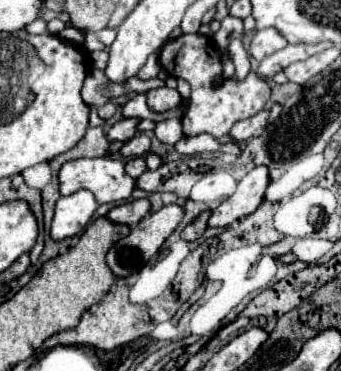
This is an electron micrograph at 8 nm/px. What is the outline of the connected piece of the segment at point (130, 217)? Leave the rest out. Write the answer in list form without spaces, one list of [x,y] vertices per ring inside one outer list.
[[[141,198],[141,200],[133,200],[133,202],[125,202],[125,204],[121,204],[121,206],[115,206],[115,208],[107,214],[107,218],[113,220],[113,222],[117,222],[117,224],[133,226],[133,224],[137,224],[143,216],[149,214],[149,208],[151,208],[149,200],[147,200],[147,198]]]

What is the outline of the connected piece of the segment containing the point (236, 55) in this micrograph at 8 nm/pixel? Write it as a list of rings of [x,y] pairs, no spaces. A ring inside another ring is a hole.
[[[235,38],[235,42],[231,42],[231,44],[227,46],[227,56],[229,56],[229,58],[233,60],[233,64],[235,64],[237,80],[243,80],[243,78],[249,74],[251,66],[249,66],[249,54],[247,54],[247,50],[243,48],[241,38]]]

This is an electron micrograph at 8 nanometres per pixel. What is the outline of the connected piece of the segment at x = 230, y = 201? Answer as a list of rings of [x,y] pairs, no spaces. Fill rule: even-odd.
[[[265,166],[253,168],[237,184],[235,194],[231,198],[227,198],[217,210],[213,210],[213,214],[209,218],[209,226],[223,228],[223,226],[233,224],[239,218],[245,218],[245,216],[253,214],[259,208],[259,204],[263,202],[267,184],[269,184],[267,168]]]

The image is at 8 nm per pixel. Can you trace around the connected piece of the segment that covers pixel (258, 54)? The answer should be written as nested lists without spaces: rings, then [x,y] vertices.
[[[267,28],[267,30],[257,30],[255,32],[249,52],[255,60],[263,60],[265,56],[281,50],[283,46],[287,46],[287,40],[275,28]]]

